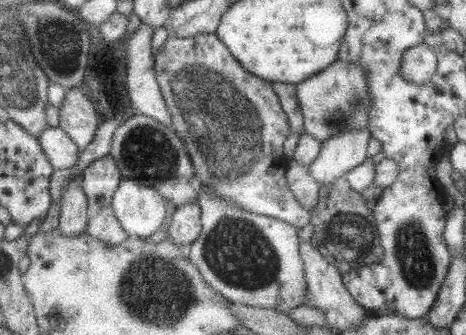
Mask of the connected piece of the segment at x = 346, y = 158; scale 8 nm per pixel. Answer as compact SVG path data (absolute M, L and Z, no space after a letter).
M369 129L342 132L335 138L324 141L321 153L313 162L311 175L319 186L331 186L349 171L355 169L367 159L367 147L372 133Z

